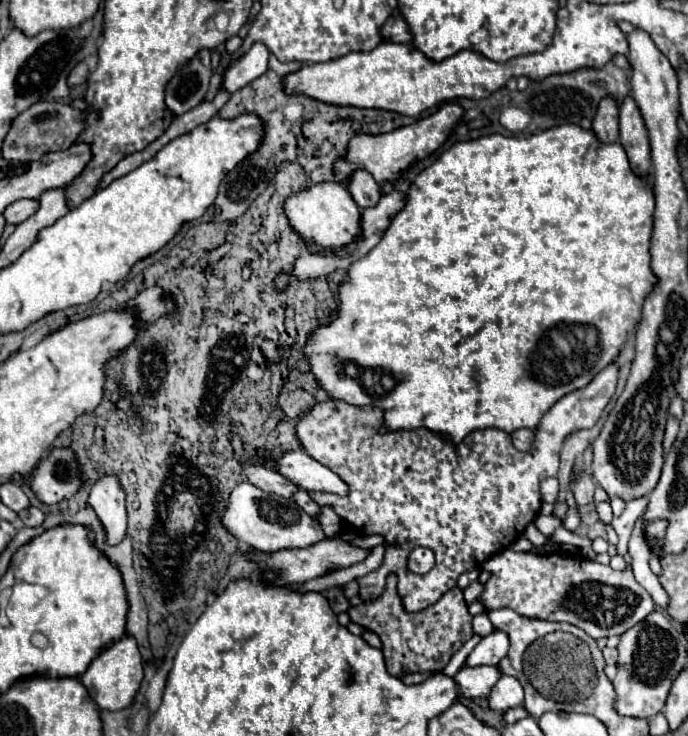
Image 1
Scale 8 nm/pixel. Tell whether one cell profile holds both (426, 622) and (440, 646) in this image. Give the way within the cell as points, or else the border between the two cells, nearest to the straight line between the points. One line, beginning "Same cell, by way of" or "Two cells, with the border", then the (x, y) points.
Same cell, by way of (446, 639)

